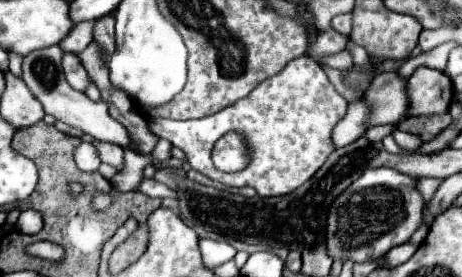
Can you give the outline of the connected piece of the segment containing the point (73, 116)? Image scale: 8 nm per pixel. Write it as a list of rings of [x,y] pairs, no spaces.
[[[59,45],[37,49],[37,51],[23,57],[23,81],[27,83],[29,91],[41,101],[45,113],[53,115],[55,119],[59,119],[67,125],[73,125],[73,127],[81,129],[83,133],[95,137],[97,141],[107,141],[107,143],[115,143],[119,147],[129,147],[131,145],[129,133],[125,133],[125,127],[119,125],[109,115],[107,103],[105,101],[99,101],[99,103],[91,101],[85,93],[75,91],[65,81],[65,75],[63,75],[63,69],[61,69],[61,57],[63,57],[63,51],[61,51]]]

